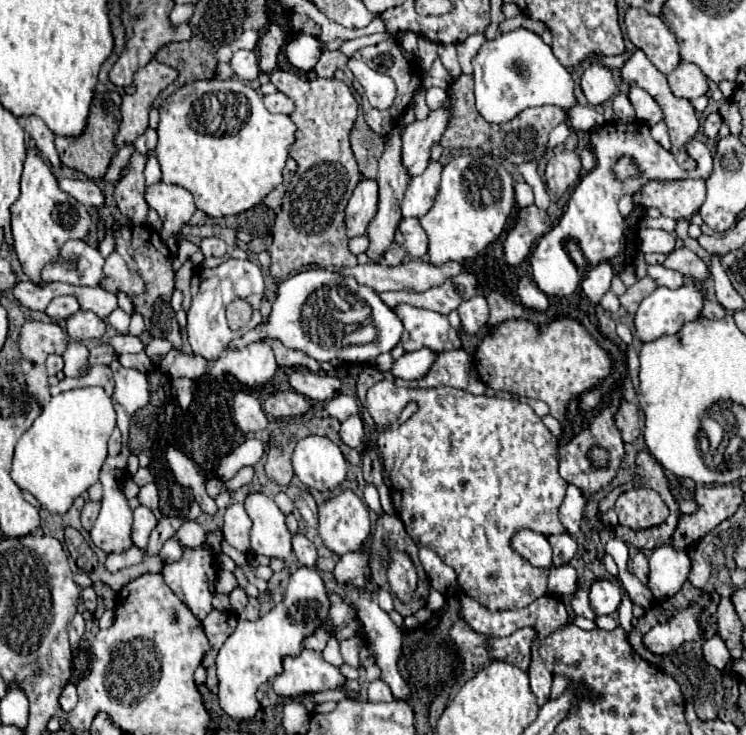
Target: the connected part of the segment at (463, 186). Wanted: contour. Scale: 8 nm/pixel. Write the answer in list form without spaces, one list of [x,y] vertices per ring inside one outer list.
[[[458,155],[442,169],[436,201],[420,219],[428,233],[430,263],[464,261],[476,257],[482,249],[494,243],[504,231],[506,219],[514,207],[514,177],[504,169],[500,159],[490,155]]]

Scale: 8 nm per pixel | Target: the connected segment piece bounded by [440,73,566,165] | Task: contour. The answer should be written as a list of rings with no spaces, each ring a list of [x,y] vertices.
[[[460,75],[452,85],[452,97],[454,97],[454,117],[442,135],[440,145],[444,149],[482,149],[484,153],[490,153],[494,157],[502,157],[514,165],[526,163],[526,161],[538,161],[542,159],[546,145],[548,145],[548,133],[566,121],[566,113],[562,109],[546,105],[546,107],[534,107],[524,109],[514,121],[504,125],[492,125],[482,119],[474,105],[474,79],[472,75]]]

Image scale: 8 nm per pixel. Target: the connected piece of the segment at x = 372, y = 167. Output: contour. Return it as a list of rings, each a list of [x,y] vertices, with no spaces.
[[[360,111],[356,125],[352,129],[350,143],[352,143],[352,151],[354,151],[354,157],[358,161],[362,177],[364,179],[376,179],[378,177],[378,161],[380,161],[382,149],[384,149],[384,137],[378,137],[366,125],[362,111]]]

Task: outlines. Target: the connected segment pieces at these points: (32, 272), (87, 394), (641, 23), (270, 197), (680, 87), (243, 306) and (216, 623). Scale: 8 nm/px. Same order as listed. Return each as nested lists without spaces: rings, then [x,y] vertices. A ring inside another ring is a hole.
[[[28,151],[28,155],[26,155],[20,191],[22,191],[20,199],[10,207],[14,251],[18,255],[24,275],[34,285],[44,287],[44,285],[48,285],[48,281],[42,279],[42,275],[40,275],[42,269],[60,257],[60,251],[66,241],[88,239],[92,235],[92,231],[96,229],[96,223],[82,203],[74,201],[70,195],[66,195],[64,191],[58,189],[58,183],[56,183],[56,177],[54,177],[50,165],[46,165],[44,159],[36,151]]]
[[[84,387],[84,389],[72,389],[66,393],[54,395],[16,445],[14,463],[12,463],[14,483],[20,489],[32,493],[38,499],[42,509],[64,515],[72,507],[74,499],[80,497],[98,481],[98,473],[106,459],[108,437],[114,427],[116,427],[116,411],[102,387]]]
[[[630,7],[626,11],[624,25],[632,45],[642,49],[664,75],[668,75],[680,63],[676,37],[658,15],[652,15],[646,9]]]
[[[280,185],[280,187],[276,187],[274,191],[270,191],[268,195],[266,195],[266,199],[264,199],[264,203],[266,203],[266,207],[270,207],[270,209],[280,209],[280,205],[282,205],[282,197],[284,197],[284,191],[286,191],[286,187],[284,185]]]
[[[682,61],[668,75],[668,83],[670,83],[670,89],[676,97],[684,97],[684,99],[690,99],[690,101],[708,93],[706,75],[692,63]]]
[[[234,299],[234,301],[228,305],[226,315],[228,315],[228,323],[230,323],[230,327],[232,327],[234,331],[244,329],[244,327],[248,325],[250,317],[252,317],[252,305],[250,305],[248,301],[244,301],[244,299]]]
[[[212,611],[204,621],[202,621],[202,627],[204,627],[204,633],[210,641],[210,649],[202,661],[202,665],[206,667],[206,687],[212,691],[218,687],[218,675],[216,675],[216,655],[218,655],[218,649],[222,647],[222,643],[230,637],[230,633],[236,629],[238,625],[238,619],[236,615],[232,613],[226,613],[226,611]]]

